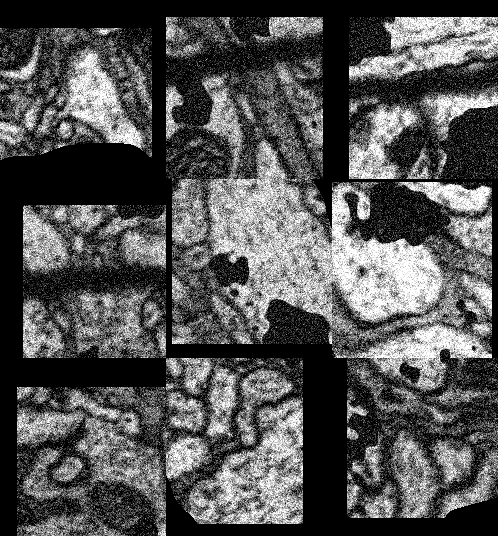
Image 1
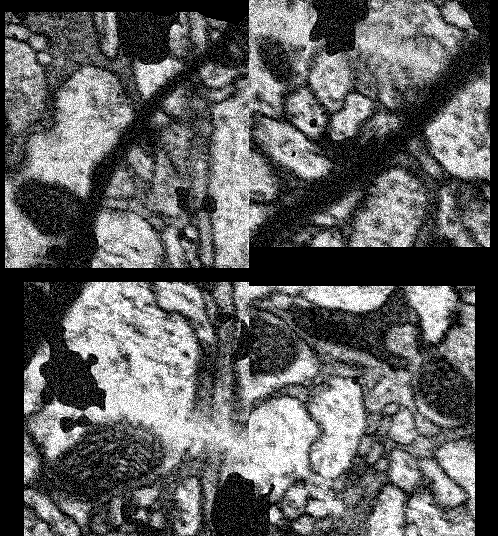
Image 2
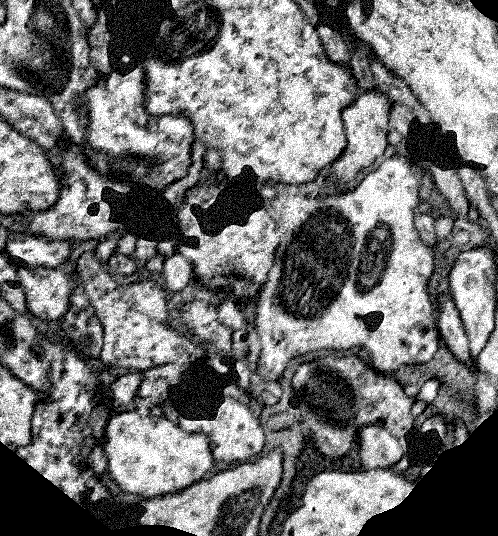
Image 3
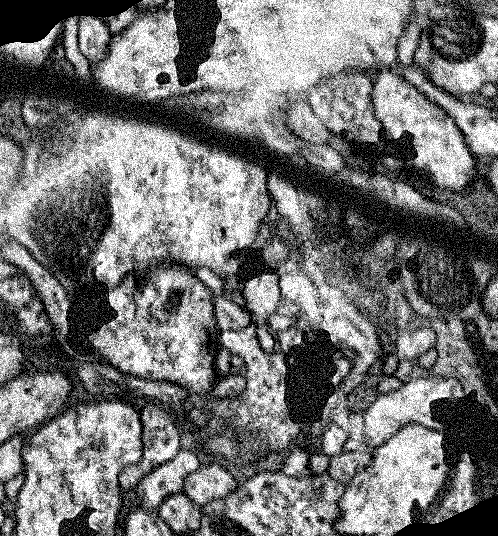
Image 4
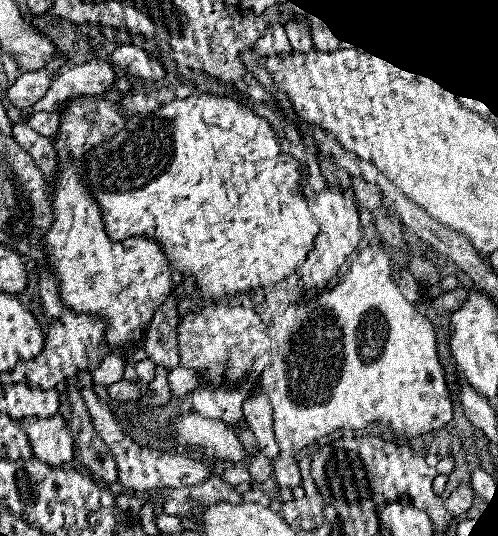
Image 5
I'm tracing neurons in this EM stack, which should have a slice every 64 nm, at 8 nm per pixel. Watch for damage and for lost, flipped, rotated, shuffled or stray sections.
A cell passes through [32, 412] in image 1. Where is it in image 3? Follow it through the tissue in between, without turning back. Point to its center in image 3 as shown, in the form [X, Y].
[379, 450]

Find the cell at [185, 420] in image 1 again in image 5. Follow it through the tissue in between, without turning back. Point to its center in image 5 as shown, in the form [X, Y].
[6, 437]

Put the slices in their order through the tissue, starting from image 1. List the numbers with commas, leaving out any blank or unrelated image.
1, 4, 2, 5, 3

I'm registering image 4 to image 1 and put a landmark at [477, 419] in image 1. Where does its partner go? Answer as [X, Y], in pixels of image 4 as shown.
[31, 316]

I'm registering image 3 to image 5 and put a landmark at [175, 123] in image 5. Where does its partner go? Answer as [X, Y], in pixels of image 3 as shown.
[225, 9]

